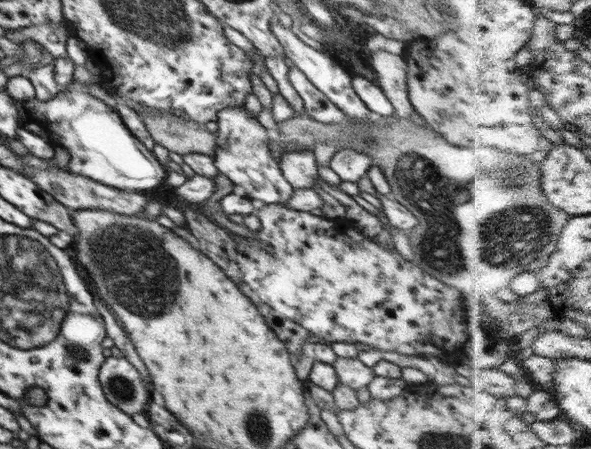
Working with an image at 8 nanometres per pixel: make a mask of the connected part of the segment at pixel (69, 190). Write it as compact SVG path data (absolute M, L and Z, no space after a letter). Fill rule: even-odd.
M32 154L21 156L21 161L23 161L23 165L25 165L27 178L37 183L41 189L46 190L50 195L53 195L54 199L57 199L69 210L99 209L119 214L124 213L124 215L134 215L134 213L141 215L144 211L144 207L146 207L146 203L148 203L146 197L140 192L108 187L104 183L98 183L98 181L94 181L93 179L67 172L67 169L60 170L60 168L55 167L52 163L48 163L45 159Z

